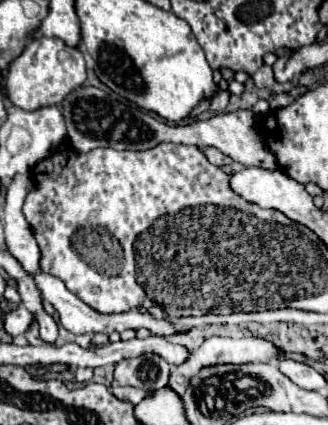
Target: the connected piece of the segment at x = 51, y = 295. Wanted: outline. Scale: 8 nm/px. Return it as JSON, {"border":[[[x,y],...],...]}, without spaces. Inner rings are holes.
{"border":[[[41,273],[41,275],[33,275],[35,277],[35,283],[37,287],[41,289],[41,295],[45,301],[49,301],[55,311],[59,313],[61,317],[61,325],[71,331],[71,333],[77,333],[77,335],[83,335],[83,333],[105,333],[105,335],[111,335],[113,331],[125,331],[125,329],[141,329],[141,327],[147,327],[153,335],[173,335],[175,329],[173,325],[167,321],[167,319],[153,319],[149,313],[141,313],[139,309],[137,311],[127,311],[127,313],[117,313],[117,315],[103,315],[95,309],[91,309],[87,303],[83,303],[77,295],[73,295],[65,283],[53,275],[47,275],[47,273]]]}

